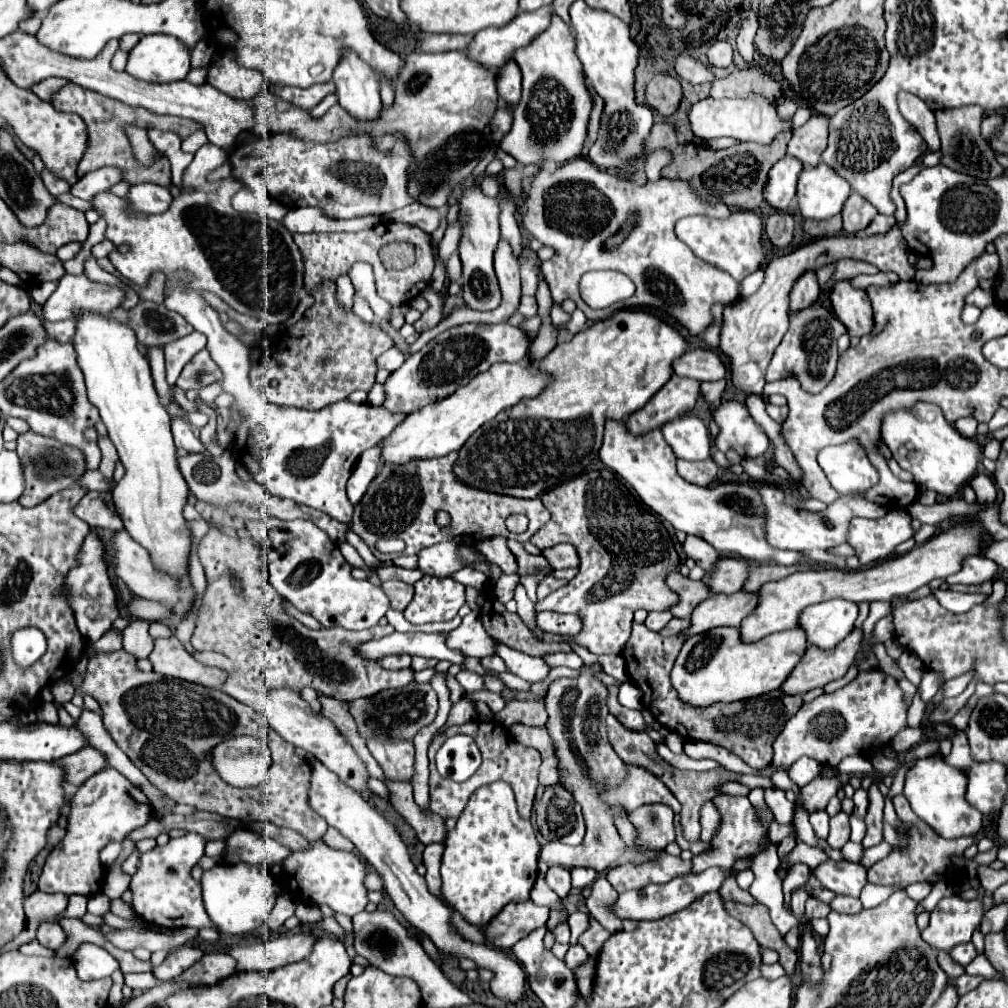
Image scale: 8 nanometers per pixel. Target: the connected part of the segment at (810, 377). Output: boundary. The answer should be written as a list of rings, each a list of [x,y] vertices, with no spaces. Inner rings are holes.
[[[818,301],[802,313],[790,315],[790,329],[766,369],[765,381],[772,382],[788,375],[796,375],[808,393],[822,391],[822,387],[826,387],[828,381],[834,377],[838,361],[836,341],[842,333],[846,333],[846,327],[836,319],[836,315],[824,301]]]

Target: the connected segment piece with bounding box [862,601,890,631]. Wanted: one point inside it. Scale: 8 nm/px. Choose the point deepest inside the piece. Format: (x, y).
(878, 609)

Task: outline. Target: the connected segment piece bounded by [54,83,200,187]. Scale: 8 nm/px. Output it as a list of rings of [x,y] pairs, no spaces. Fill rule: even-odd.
[[[68,83],[66,87],[62,87],[60,91],[56,91],[56,111],[64,111],[64,113],[76,113],[86,121],[86,129],[88,129],[88,147],[84,157],[80,159],[80,167],[84,167],[84,173],[96,171],[102,167],[114,166],[122,167],[126,171],[126,181],[134,183],[144,183],[144,181],[154,181],[162,187],[170,187],[170,163],[166,163],[166,169],[162,169],[164,165],[164,157],[160,161],[156,161],[150,167],[142,167],[134,157],[132,157],[132,147],[130,141],[126,137],[126,127],[134,125],[134,127],[142,127],[142,129],[160,129],[160,131],[176,131],[182,139],[188,137],[192,131],[200,129],[198,123],[190,121],[190,119],[180,119],[180,117],[168,117],[168,115],[154,115],[146,109],[140,107],[130,107],[122,101],[116,101],[112,97],[100,95],[96,91],[84,89],[80,85]]]

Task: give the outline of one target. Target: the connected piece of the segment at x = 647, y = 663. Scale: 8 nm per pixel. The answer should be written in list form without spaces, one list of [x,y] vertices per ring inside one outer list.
[[[636,621],[632,623],[632,635],[622,651],[622,657],[626,659],[628,679],[642,691],[644,709],[648,709],[660,725],[668,727],[672,733],[688,741],[716,743],[742,757],[750,767],[768,767],[774,755],[772,743],[784,729],[786,721],[802,707],[802,697],[774,691],[762,697],[754,697],[750,701],[712,705],[712,709],[694,709],[690,705],[682,705],[682,701],[678,701],[678,695],[674,693],[674,687],[670,685],[670,669],[676,655],[680,653],[682,643],[684,639],[678,635],[658,637],[658,633],[650,631],[646,625],[640,625]]]

